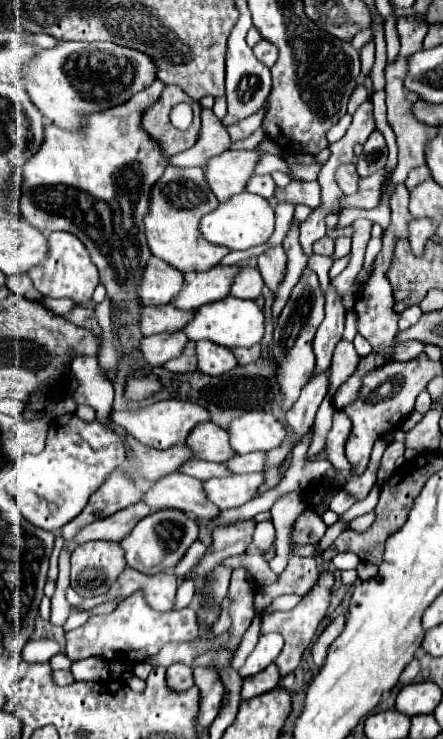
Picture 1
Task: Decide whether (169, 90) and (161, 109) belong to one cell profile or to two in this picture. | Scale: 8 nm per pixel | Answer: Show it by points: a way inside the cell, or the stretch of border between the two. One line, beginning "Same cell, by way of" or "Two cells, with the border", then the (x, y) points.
Same cell, by way of (167, 102)

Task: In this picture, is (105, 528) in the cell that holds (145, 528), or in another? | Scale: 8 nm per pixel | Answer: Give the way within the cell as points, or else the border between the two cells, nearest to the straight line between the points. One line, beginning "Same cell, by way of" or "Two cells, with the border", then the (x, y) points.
Two cells, with the border (119, 542), (126, 535), (130, 534), (130, 531), (134, 529), (140, 519), (152, 514), (154, 511)

